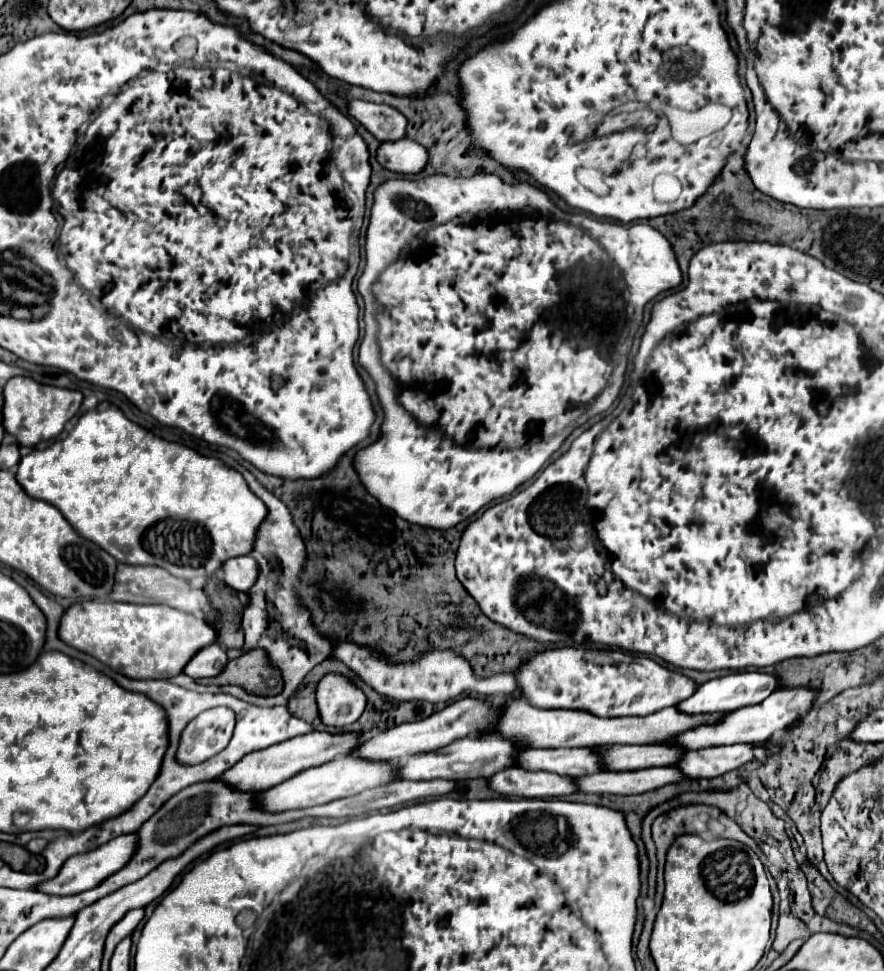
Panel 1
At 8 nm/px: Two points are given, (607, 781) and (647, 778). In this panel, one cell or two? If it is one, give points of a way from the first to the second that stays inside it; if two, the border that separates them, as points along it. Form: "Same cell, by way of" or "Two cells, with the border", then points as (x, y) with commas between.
Same cell, by way of (627, 781)

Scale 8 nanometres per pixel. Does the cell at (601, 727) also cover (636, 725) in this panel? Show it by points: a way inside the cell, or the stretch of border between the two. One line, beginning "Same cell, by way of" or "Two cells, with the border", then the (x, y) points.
Same cell, by way of (619, 724)

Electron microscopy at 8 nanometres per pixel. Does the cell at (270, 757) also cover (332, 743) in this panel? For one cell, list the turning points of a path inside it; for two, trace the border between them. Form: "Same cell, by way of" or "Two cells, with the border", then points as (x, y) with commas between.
Same cell, by way of (301, 747)

